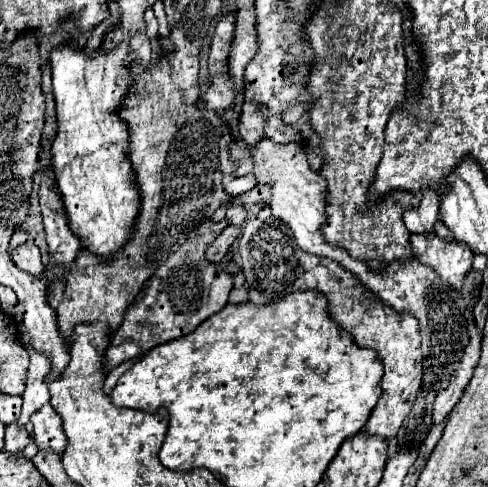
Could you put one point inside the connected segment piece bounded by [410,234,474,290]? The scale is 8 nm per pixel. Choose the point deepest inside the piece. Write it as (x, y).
(452, 261)

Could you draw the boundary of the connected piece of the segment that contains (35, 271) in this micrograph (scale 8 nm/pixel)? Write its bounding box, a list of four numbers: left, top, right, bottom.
[12,242,44,276]

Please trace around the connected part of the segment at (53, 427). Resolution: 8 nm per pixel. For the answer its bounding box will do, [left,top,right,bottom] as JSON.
[30,404,66,454]

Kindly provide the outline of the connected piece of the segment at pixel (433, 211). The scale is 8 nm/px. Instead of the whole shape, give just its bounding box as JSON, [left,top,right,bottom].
[418,192,440,234]

